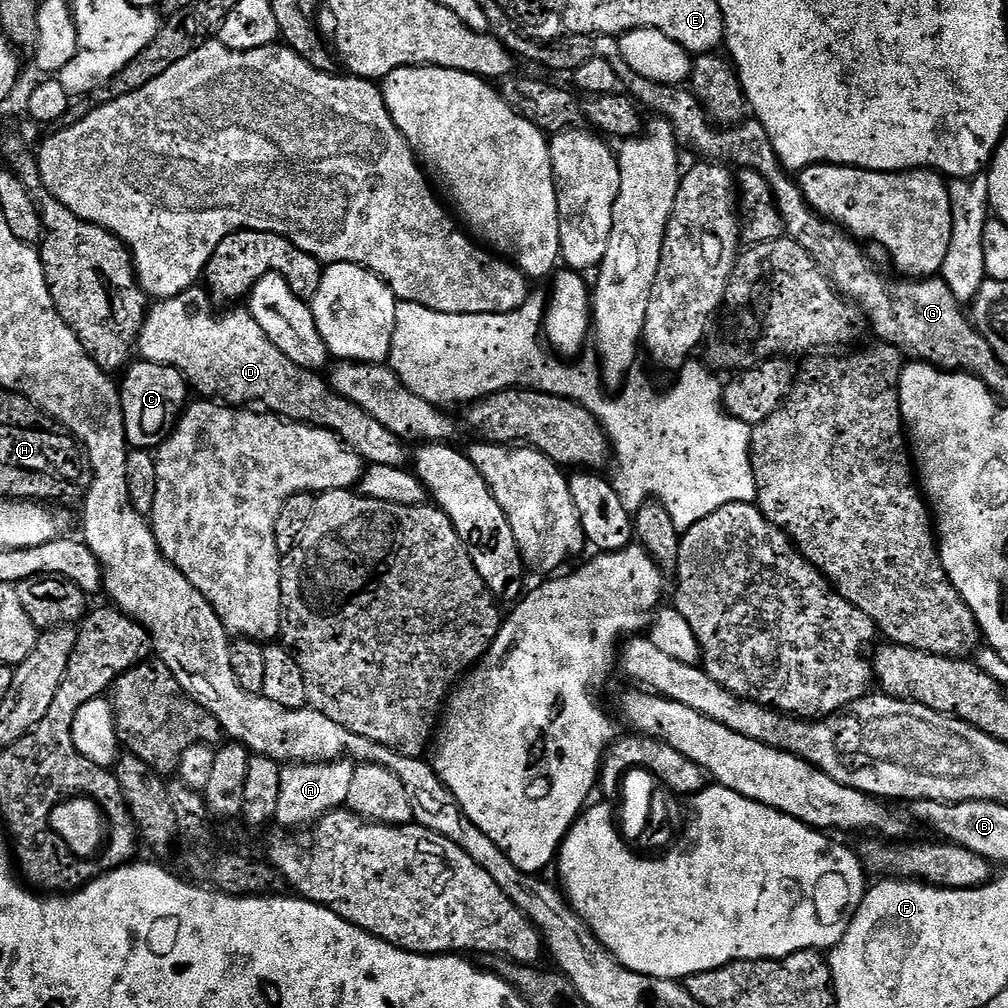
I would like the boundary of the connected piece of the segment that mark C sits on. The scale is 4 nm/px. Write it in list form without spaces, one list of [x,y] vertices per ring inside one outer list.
[[[141,359],[140,364],[136,363],[132,362],[127,365],[123,373],[124,381],[119,381],[118,384],[126,426],[124,436],[133,449],[155,450],[164,443],[166,433],[180,419],[189,403],[190,385],[177,368],[155,364],[146,359]]]

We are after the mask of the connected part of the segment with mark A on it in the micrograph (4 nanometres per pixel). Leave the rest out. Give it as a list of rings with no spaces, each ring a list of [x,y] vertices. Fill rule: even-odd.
[[[348,758],[326,764],[289,764],[281,767],[280,774],[282,787],[275,823],[284,828],[300,828],[303,824],[315,825],[320,817],[347,805],[346,790],[350,790],[350,778],[354,778],[354,764]]]

